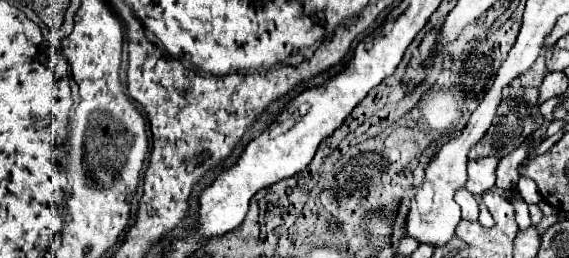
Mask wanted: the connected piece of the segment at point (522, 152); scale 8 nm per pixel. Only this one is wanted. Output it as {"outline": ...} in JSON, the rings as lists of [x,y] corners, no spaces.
{"outline":[[[524,141],[516,151],[506,155],[504,159],[500,159],[498,169],[496,169],[496,189],[506,193],[516,187],[516,183],[520,179],[520,173],[516,173],[516,167],[528,157],[528,149],[530,149],[530,141]]]}

